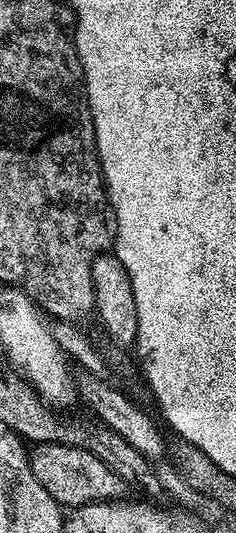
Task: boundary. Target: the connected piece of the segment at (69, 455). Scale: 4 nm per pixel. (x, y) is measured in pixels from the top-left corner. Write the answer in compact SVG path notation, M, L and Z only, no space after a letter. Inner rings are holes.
M63 444L32 445L29 465L43 490L55 498L55 502L69 510L76 510L87 504L99 504L102 501L113 502L125 498L131 484L119 474L109 469L103 461L85 447Z

